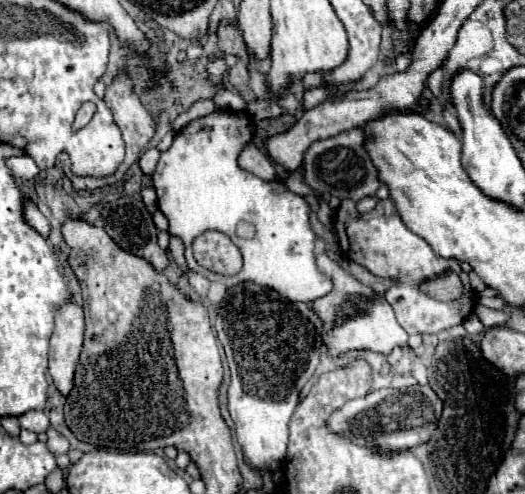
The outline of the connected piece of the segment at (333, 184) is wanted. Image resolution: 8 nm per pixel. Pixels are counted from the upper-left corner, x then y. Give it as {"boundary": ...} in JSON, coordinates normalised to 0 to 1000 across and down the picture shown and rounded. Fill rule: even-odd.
{"boundary":[[[686,257],[594,289],[579,314],[579,370],[610,395],[629,391],[632,399],[644,403],[686,407],[690,399],[712,395],[716,383],[724,379],[724,366],[716,338],[709,334],[690,289],[693,289],[693,269]]]}

